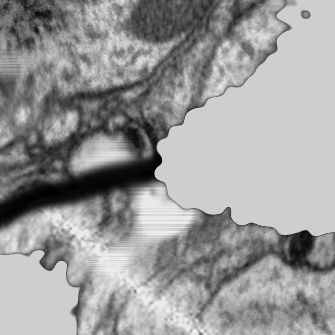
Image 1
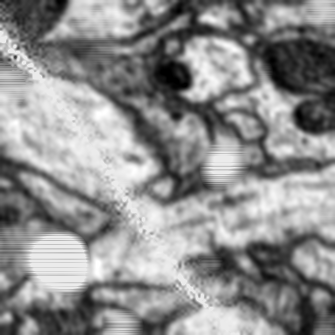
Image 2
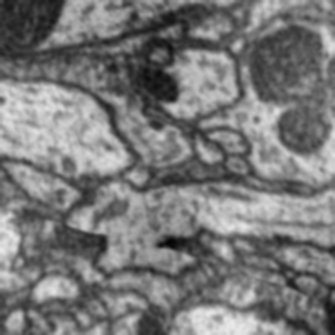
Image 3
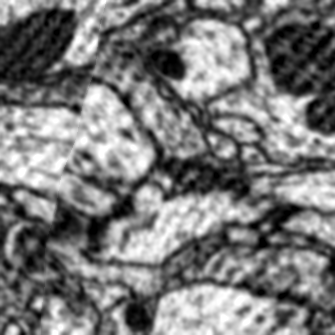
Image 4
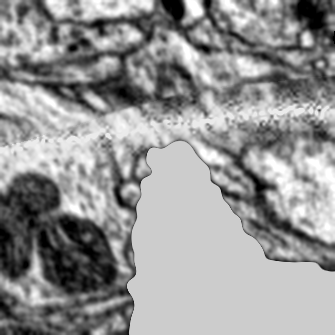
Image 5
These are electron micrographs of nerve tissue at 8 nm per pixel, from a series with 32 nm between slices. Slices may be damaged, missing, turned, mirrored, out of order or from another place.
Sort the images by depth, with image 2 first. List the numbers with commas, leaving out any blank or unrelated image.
2, 3, 4, 1, 5

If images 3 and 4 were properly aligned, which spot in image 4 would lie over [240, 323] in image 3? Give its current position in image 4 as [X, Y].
[230, 297]

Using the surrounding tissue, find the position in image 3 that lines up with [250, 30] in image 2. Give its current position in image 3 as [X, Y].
[239, 35]

